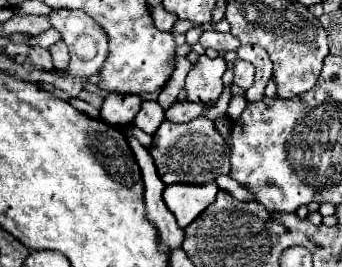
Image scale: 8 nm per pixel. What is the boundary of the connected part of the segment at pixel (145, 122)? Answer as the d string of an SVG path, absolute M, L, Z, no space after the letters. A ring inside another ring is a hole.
M144 101L142 111L136 115L134 125L148 135L154 135L164 121L164 109L156 101Z

